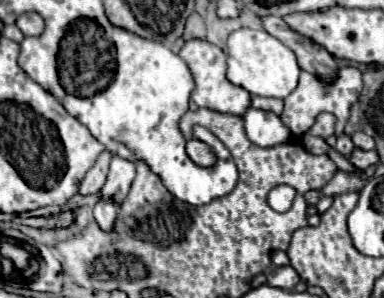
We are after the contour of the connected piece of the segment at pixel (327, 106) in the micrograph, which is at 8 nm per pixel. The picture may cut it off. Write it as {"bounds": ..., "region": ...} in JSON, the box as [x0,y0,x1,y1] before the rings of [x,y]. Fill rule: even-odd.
{"bounds":[280,67,362,135],"region":[[[342,67],[340,69],[340,77],[338,81],[326,85],[322,83],[318,77],[312,77],[308,73],[300,73],[300,81],[298,81],[298,87],[296,91],[292,91],[286,99],[284,99],[284,111],[280,115],[282,123],[294,133],[294,135],[302,135],[306,133],[316,117],[320,113],[332,113],[336,117],[336,135],[342,133],[342,127],[344,123],[348,121],[348,115],[350,115],[350,105],[358,99],[358,91],[362,91],[362,81],[360,81],[362,73],[360,69],[354,69],[354,67]]]}

